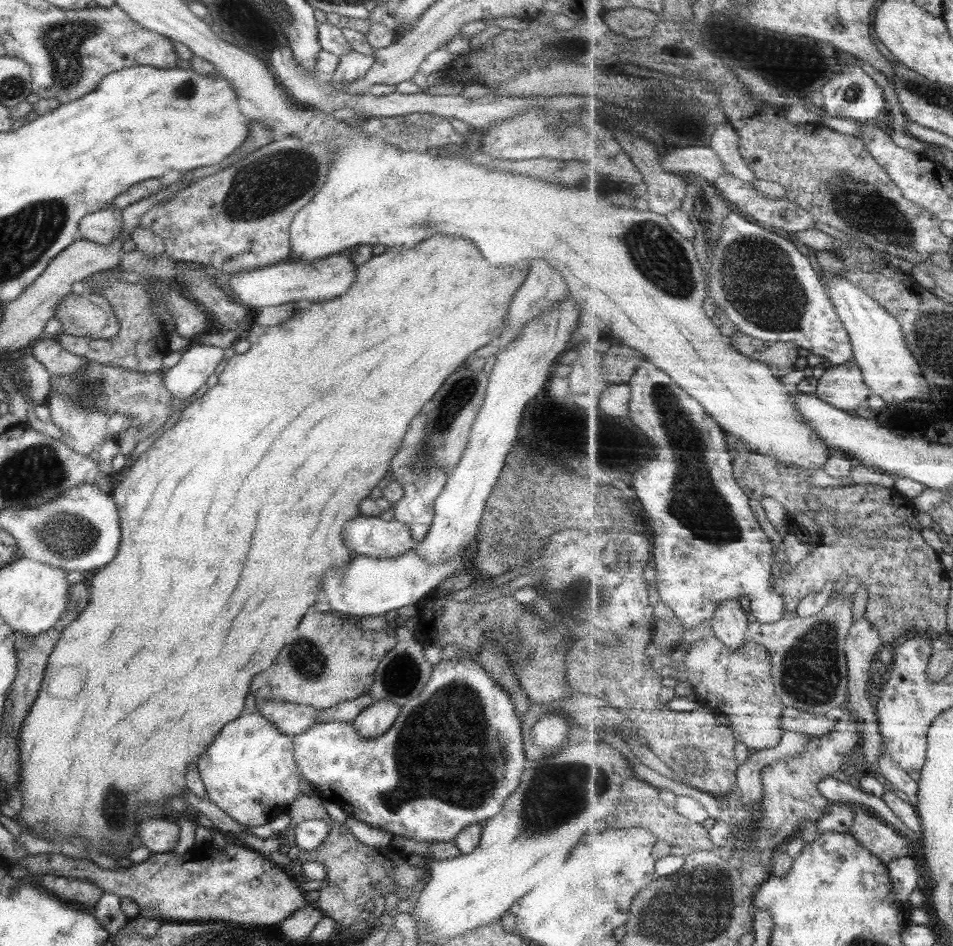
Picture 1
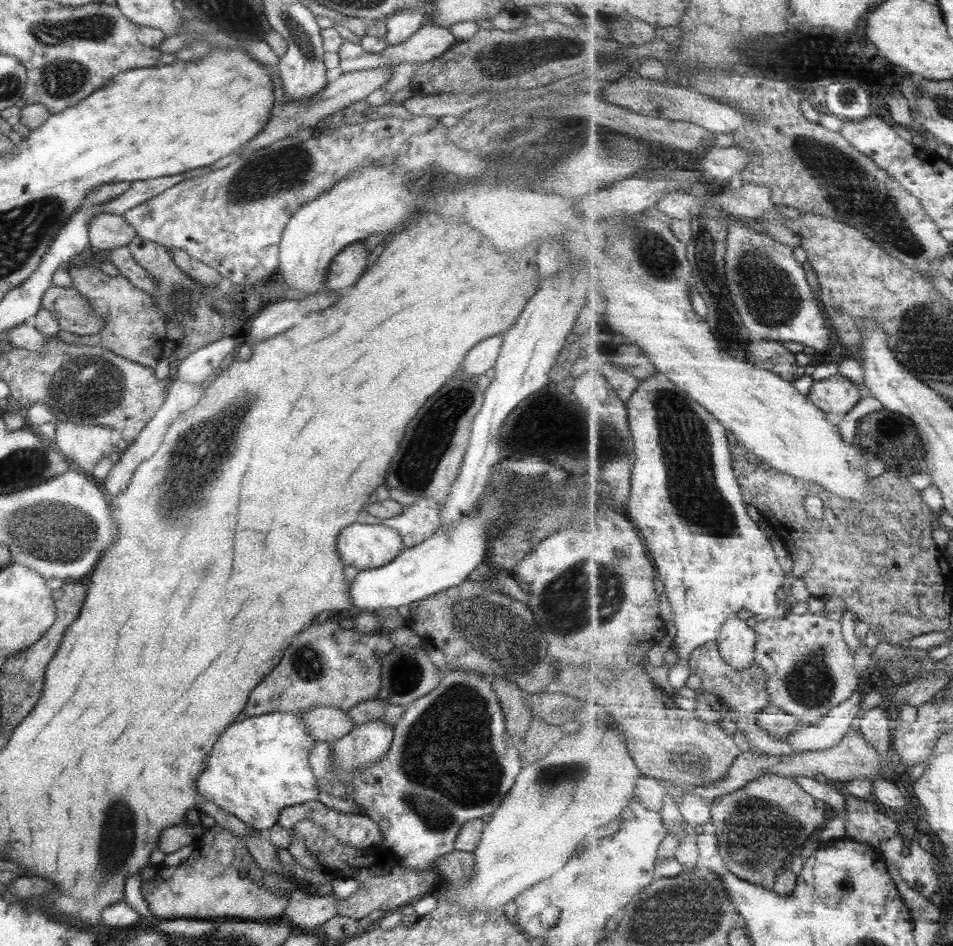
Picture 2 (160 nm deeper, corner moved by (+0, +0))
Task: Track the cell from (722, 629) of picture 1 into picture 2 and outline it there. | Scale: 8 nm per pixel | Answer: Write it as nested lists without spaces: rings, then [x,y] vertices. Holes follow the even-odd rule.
[[[731,615],[716,640],[720,653],[733,668],[747,670],[756,662],[757,632],[745,620]]]

